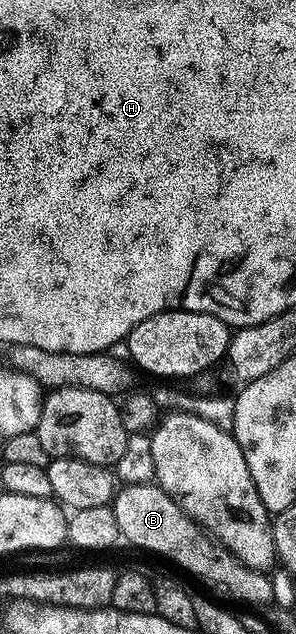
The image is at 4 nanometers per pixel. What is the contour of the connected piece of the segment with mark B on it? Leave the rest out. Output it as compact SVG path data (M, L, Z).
M153 482L125 484L115 494L112 510L118 534L123 540L127 539L134 547L143 547L146 551L155 551L156 554L171 559L176 566L195 575L207 587L207 592L215 591L210 593L219 600L235 599L238 603L247 603L250 606L247 608L250 609L260 609L256 607L275 602L274 581L266 571L257 571L241 563L227 547L199 527L169 493Z

